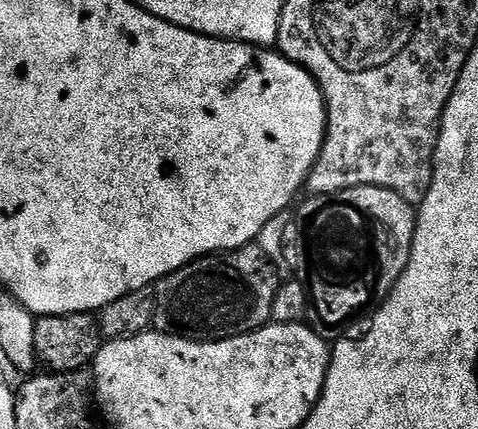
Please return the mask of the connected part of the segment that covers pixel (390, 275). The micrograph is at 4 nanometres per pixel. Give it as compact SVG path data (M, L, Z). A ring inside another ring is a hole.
M357 186L307 199L302 207L295 209L293 218L286 226L283 254L293 279L303 283L308 292L306 322L328 344L333 344L349 335L357 322L365 323L398 283L410 259L418 219L415 207L407 204L396 192L379 186Z

